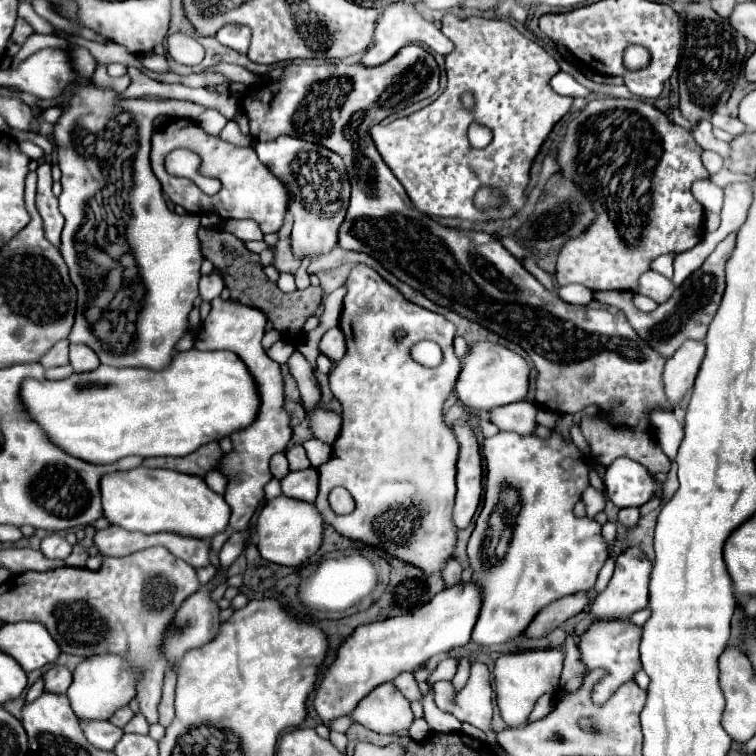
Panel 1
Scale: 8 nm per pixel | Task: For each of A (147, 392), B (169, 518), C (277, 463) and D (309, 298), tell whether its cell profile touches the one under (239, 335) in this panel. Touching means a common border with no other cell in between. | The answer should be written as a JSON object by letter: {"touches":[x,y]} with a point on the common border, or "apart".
{"A":{"touches":[248,372]},"B":{"touches":[230,510]},"C":{"touches":[269,462]},"D":{"touches":[250,306]}}

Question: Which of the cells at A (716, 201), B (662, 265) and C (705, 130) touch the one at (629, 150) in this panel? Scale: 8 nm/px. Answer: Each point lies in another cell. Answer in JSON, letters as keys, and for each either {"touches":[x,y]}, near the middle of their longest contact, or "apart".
{"A":{"touches":[693,194]},"B":{"touches":[659,256]},"C":{"touches":[696,141]}}

